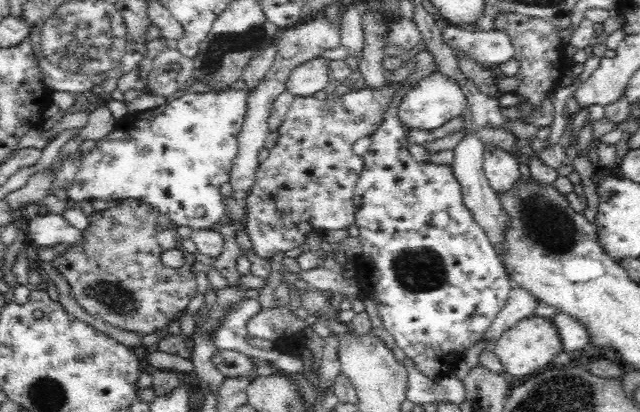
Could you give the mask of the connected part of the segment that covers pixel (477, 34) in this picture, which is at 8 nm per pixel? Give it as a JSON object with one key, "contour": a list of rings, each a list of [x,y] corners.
{"contour":[[[444,24],[442,39],[448,47],[484,65],[496,67],[514,57],[510,37],[496,28],[482,31]]]}

